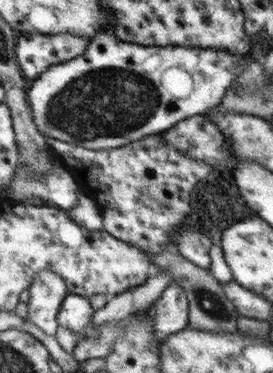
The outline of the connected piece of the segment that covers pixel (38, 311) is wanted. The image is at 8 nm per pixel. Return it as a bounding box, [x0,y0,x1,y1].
[27,271,71,336]

